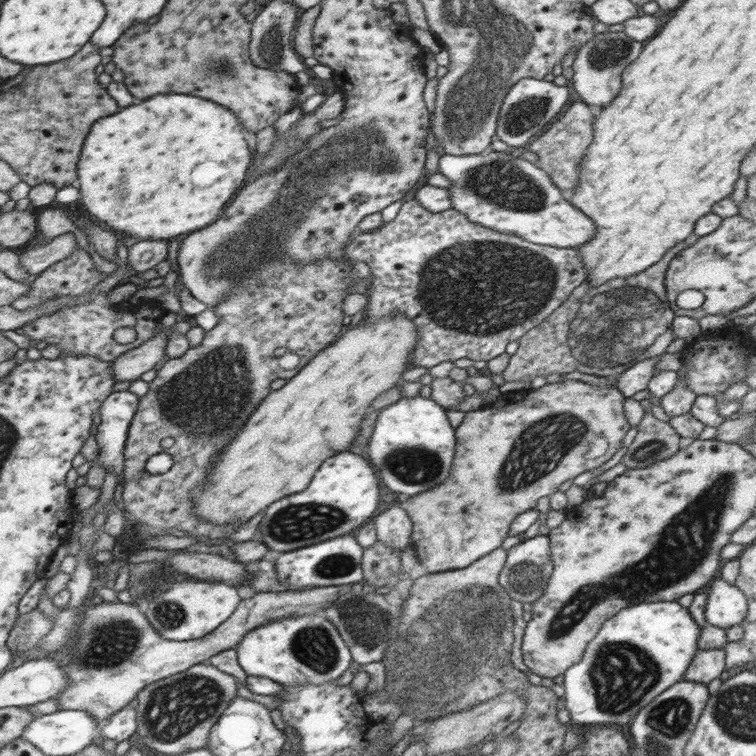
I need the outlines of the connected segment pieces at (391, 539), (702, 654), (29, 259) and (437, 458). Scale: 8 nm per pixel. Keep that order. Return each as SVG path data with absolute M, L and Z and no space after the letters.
M399 506L385 508L379 517L373 519L373 527L376 540L381 541L387 548L401 551L412 541L413 522Z
M698 648L695 656L691 658L689 666L683 672L682 680L701 682L707 685L711 680L715 680L723 670L726 670L726 667L722 648L709 648L707 650Z
M63 233L49 243L22 254L21 264L30 274L39 274L50 266L69 259L79 249L75 234Z
M417 395L402 397L381 410L369 438L371 442L367 446L367 454L371 466L379 470L379 478L391 492L413 497L439 487L449 477L451 460L455 455L455 438L443 409L434 399Z

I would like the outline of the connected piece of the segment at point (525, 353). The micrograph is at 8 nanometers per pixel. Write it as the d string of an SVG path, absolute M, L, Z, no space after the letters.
M692 232L685 241L671 246L661 261L655 262L649 269L642 270L639 274L614 278L599 283L599 286L596 287L589 286L587 280L584 280L549 317L518 338L518 347L510 355L508 363L501 373L503 382L517 382L524 378L531 380L535 376L567 374L575 372L575 370L604 377L609 374L618 375L624 370L629 370L631 366L635 366L636 362L667 354L667 350L671 350L671 342L675 342L676 338L673 329L676 316L667 302L665 272L677 253L683 251L683 248L691 246L697 239L698 236Z

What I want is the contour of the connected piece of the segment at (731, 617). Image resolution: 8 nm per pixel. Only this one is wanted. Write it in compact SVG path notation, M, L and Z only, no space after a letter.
M716 578L706 593L706 624L725 629L739 625L747 617L746 598L734 584L727 584L722 578Z

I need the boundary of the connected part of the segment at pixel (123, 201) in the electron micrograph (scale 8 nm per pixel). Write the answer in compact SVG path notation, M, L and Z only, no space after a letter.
M159 94L155 98L145 100L143 104L135 104L125 108L119 114L113 114L109 118L103 118L95 123L95 130L91 130L88 134L85 145L82 150L79 161L79 182L81 182L81 198L83 198L83 206L101 222L111 224L117 230L129 232L129 234L137 234L147 238L155 238L155 240L167 240L167 238L175 238L181 234L191 234L197 232L201 228L207 228L209 224L217 222L227 206L227 202L233 198L233 194L245 184L247 180L247 170L251 166L251 148L249 142L245 138L245 130L243 124L239 122L239 118L225 106L219 106L211 100L199 98L199 96L189 96L189 94Z

